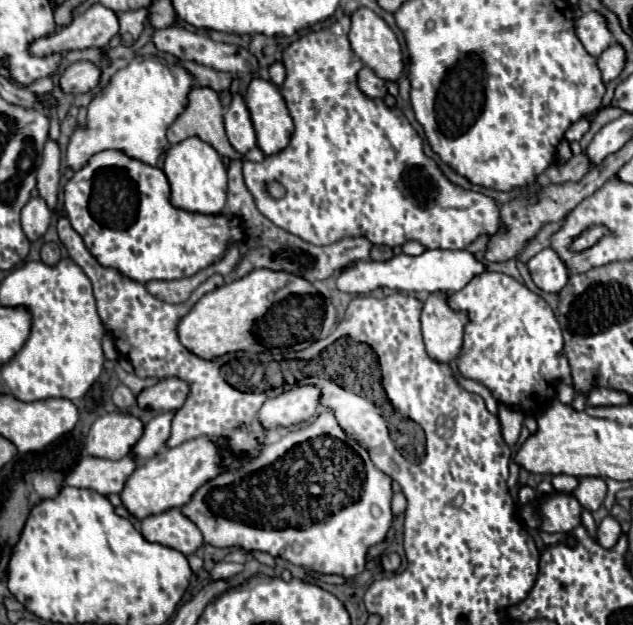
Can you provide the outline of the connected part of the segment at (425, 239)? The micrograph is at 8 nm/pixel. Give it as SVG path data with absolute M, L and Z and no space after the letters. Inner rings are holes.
M341 16L331 28L307 32L283 50L287 78L281 86L281 94L295 122L295 130L291 142L281 152L267 156L261 164L243 162L245 184L257 208L279 228L319 246L349 236L365 236L373 244L389 248L415 240L425 248L463 250L481 234L495 236L505 228L499 216L499 202L483 192L465 190L447 180L437 162L423 152L423 138L403 112L389 108L383 100L369 100L357 88L357 72L363 68L363 62L349 46L349 26L349 16ZM271 182L285 186L287 194L281 200L269 196L267 184Z

